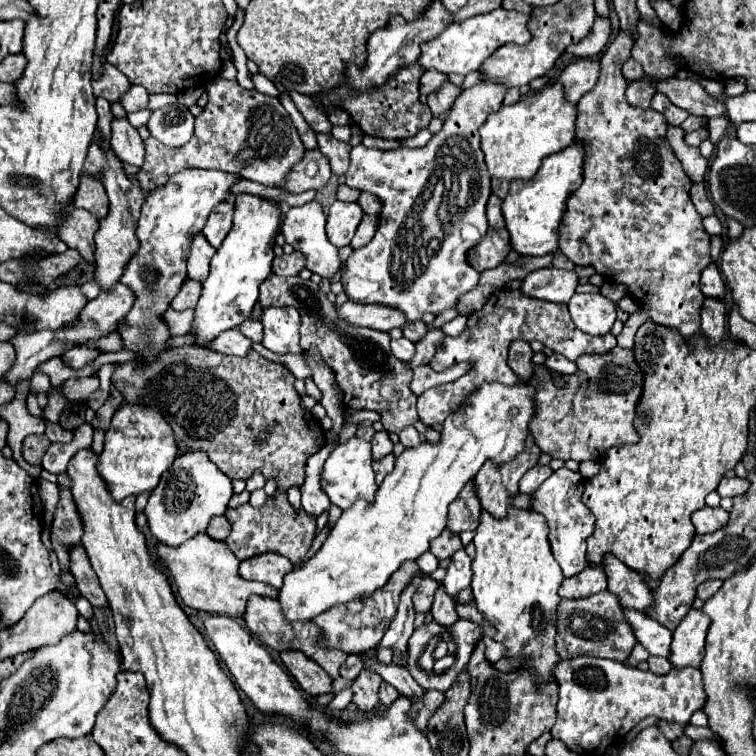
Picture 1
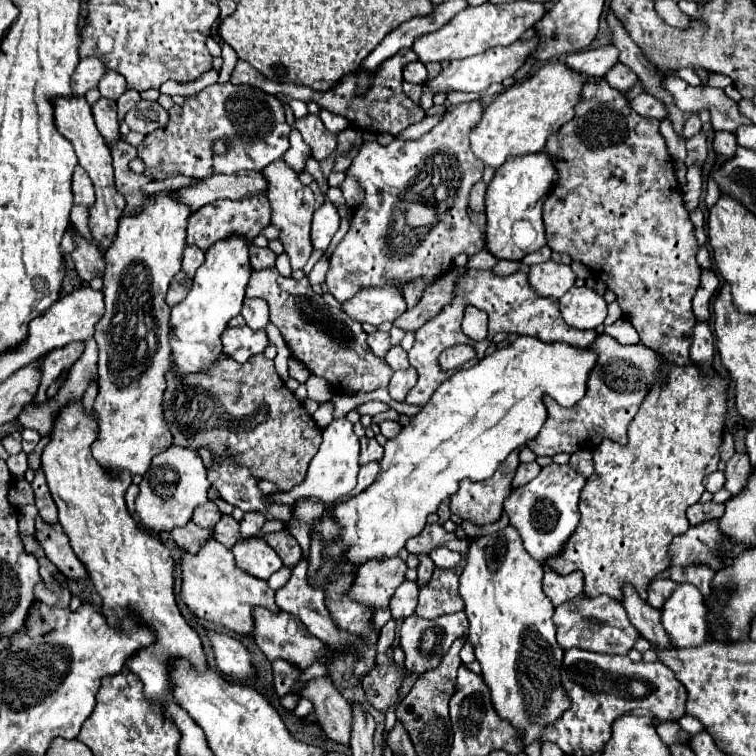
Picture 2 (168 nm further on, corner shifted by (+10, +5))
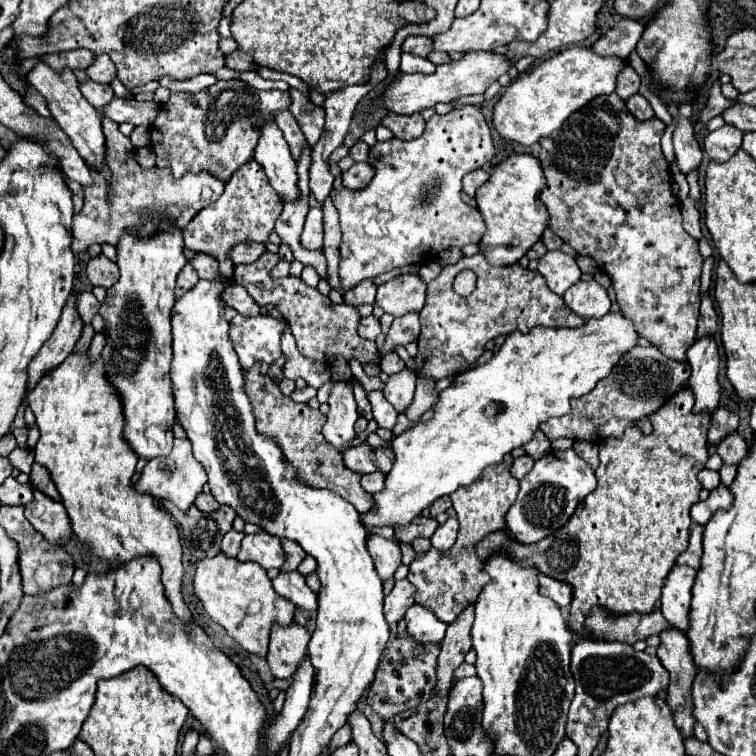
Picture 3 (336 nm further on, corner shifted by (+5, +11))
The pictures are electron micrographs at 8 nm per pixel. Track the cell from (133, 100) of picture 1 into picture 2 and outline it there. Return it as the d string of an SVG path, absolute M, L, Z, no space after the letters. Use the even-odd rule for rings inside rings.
M107 69L105 75L101 77L101 83L97 85L99 93L107 99L119 99L123 93L125 93L125 77L123 75L117 75L117 71L111 71Z

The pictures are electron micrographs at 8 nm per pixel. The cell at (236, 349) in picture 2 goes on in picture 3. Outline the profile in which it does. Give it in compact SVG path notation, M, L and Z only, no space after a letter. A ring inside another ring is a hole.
M236 315L230 321L230 339L240 357L242 369L250 369L254 363L276 361L280 351L280 335L284 331L284 323L270 317L244 317Z

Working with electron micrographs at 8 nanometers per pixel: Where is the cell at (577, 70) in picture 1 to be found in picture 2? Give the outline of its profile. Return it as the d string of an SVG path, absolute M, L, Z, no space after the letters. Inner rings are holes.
M613 45L573 53L565 59L565 63L571 69L575 69L587 77L603 77L617 61L619 61L619 51Z

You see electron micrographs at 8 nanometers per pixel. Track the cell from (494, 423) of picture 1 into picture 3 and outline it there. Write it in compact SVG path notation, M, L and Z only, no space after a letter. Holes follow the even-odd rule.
M608 313L600 319L588 319L586 325L578 329L534 327L530 333L512 331L490 361L456 375L452 385L440 391L438 401L432 407L432 419L420 419L414 423L414 427L392 439L394 465L386 475L384 489L372 495L372 509L360 515L360 521L368 533L384 525L406 527L436 499L480 479L488 467L502 463L506 453L530 441L540 423L548 421L550 417L566 415L570 411L570 399L590 393L596 383L610 373L618 359L636 345L636 339L638 333L634 325L622 313Z

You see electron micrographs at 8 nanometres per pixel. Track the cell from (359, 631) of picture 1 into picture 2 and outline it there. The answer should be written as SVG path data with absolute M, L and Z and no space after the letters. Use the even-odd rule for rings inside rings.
M371 559L365 567L357 569L357 579L349 591L349 597L365 603L369 609L385 609L389 605L395 587L405 581L407 565L397 559Z

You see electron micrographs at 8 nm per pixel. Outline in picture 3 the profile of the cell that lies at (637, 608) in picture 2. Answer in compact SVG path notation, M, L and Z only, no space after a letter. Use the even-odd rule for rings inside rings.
M672 627L672 629L664 629L660 633L660 647L658 647L658 659L662 661L662 665L668 669L670 673L670 689L668 689L668 697L666 703L668 707L672 707L672 717L676 721L676 727L680 729L680 733L684 737L692 735L692 725L694 725L694 715L692 715L692 681L696 677L696 665L692 659L692 649L690 649L690 641L686 637L684 631Z

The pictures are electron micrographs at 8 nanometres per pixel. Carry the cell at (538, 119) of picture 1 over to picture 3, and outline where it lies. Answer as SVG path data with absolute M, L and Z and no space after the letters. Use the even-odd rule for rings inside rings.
M568 47L562 49L558 53L554 53L550 59L542 61L540 65L536 65L534 69L522 73L516 81L512 81L506 91L502 93L502 97L498 99L498 103L494 105L494 117L492 117L492 125L496 129L496 133L504 139L504 141L512 141L512 143L520 143L524 147L536 145L542 137L548 137L550 133L554 133L556 129L560 129L564 125L564 121L578 109L582 109L586 103L590 103L594 97L598 95L610 95L616 87L616 75L622 69L624 61L618 59L602 59L602 57L594 57L594 53L590 53L586 47Z

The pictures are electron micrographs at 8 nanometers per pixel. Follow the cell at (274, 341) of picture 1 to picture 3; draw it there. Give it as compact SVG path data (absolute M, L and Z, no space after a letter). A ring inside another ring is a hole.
M234 285L234 287L226 289L224 297L226 297L226 303L244 317L258 317L262 313L262 307L250 297L250 293L246 289L242 289L242 285Z

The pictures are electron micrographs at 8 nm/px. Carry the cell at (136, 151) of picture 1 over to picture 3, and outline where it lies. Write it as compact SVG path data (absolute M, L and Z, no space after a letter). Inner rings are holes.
M94 81L80 83L80 91L88 99L88 103L98 111L102 111L114 99L114 91L110 85L98 85Z

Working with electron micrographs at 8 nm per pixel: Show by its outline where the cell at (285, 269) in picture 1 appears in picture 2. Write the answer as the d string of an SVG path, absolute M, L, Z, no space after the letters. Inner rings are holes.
M255 245L249 247L249 263L253 269L265 269L265 267L273 267L275 265L275 253L265 247L265 249L259 249Z

